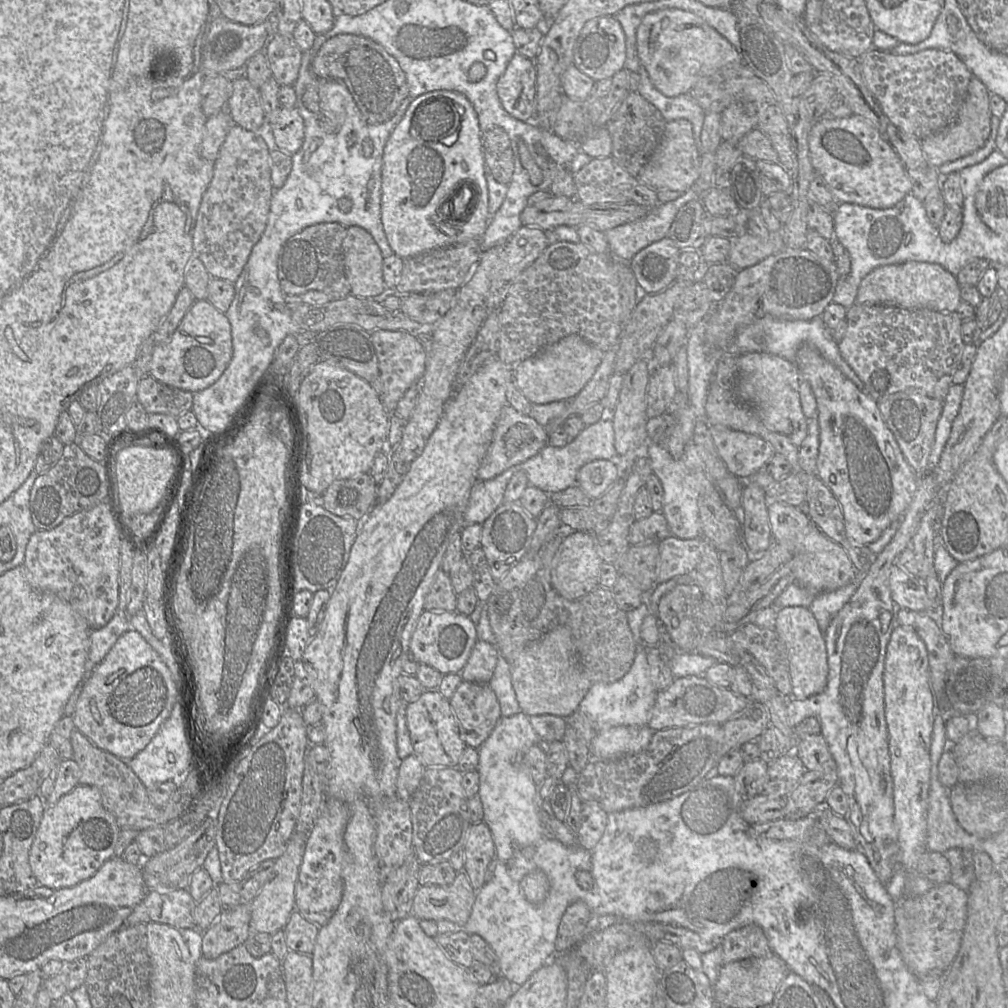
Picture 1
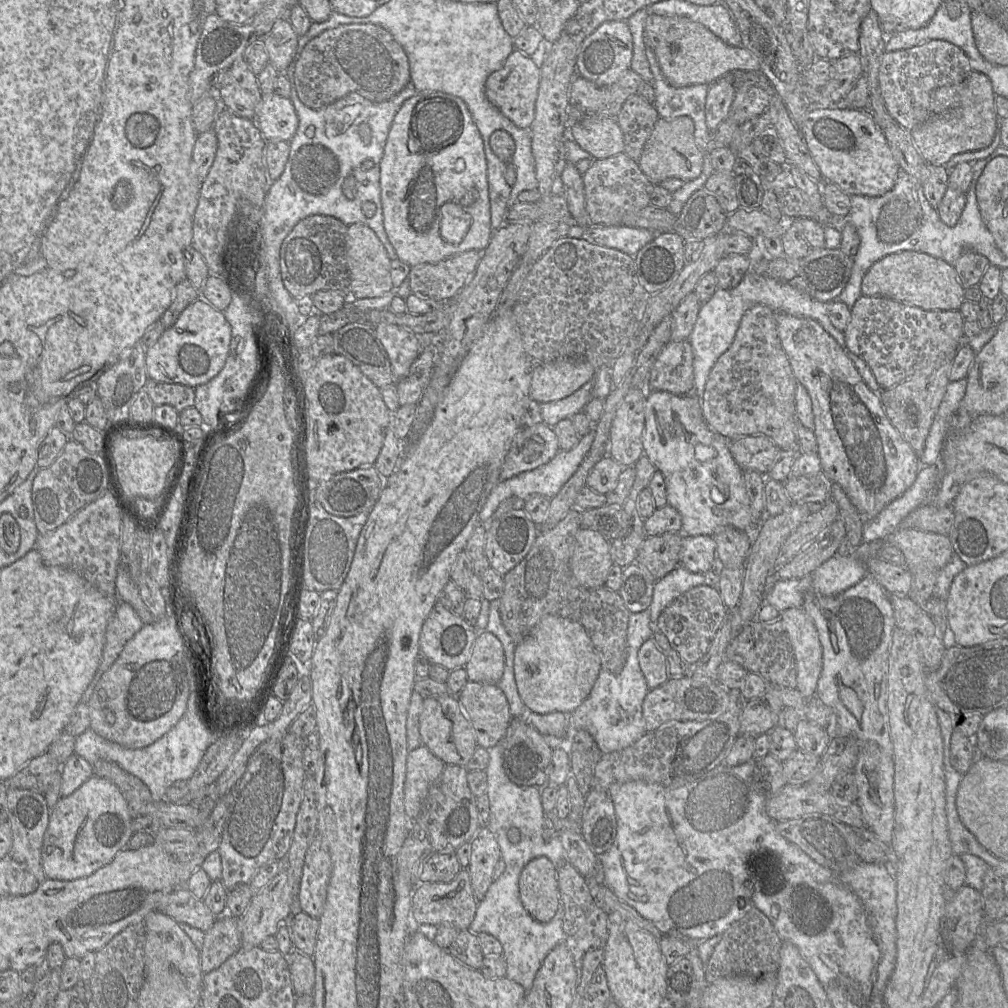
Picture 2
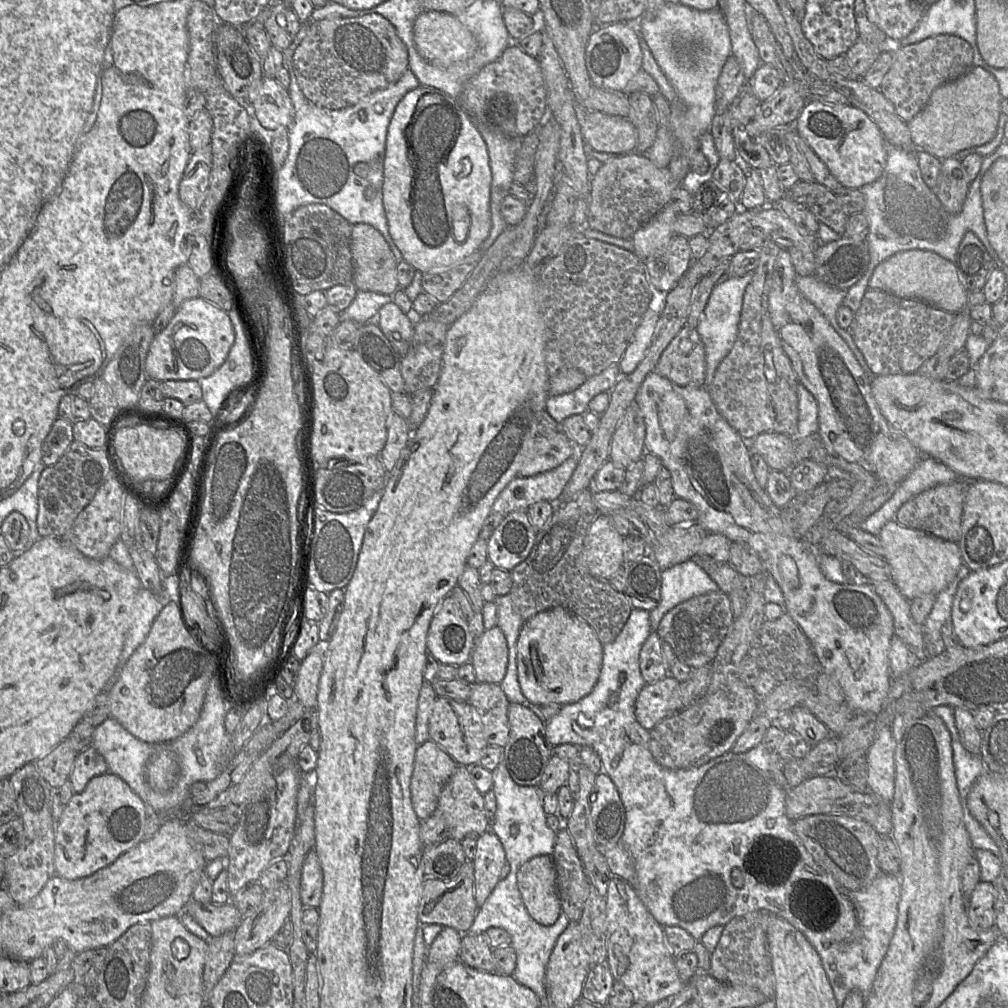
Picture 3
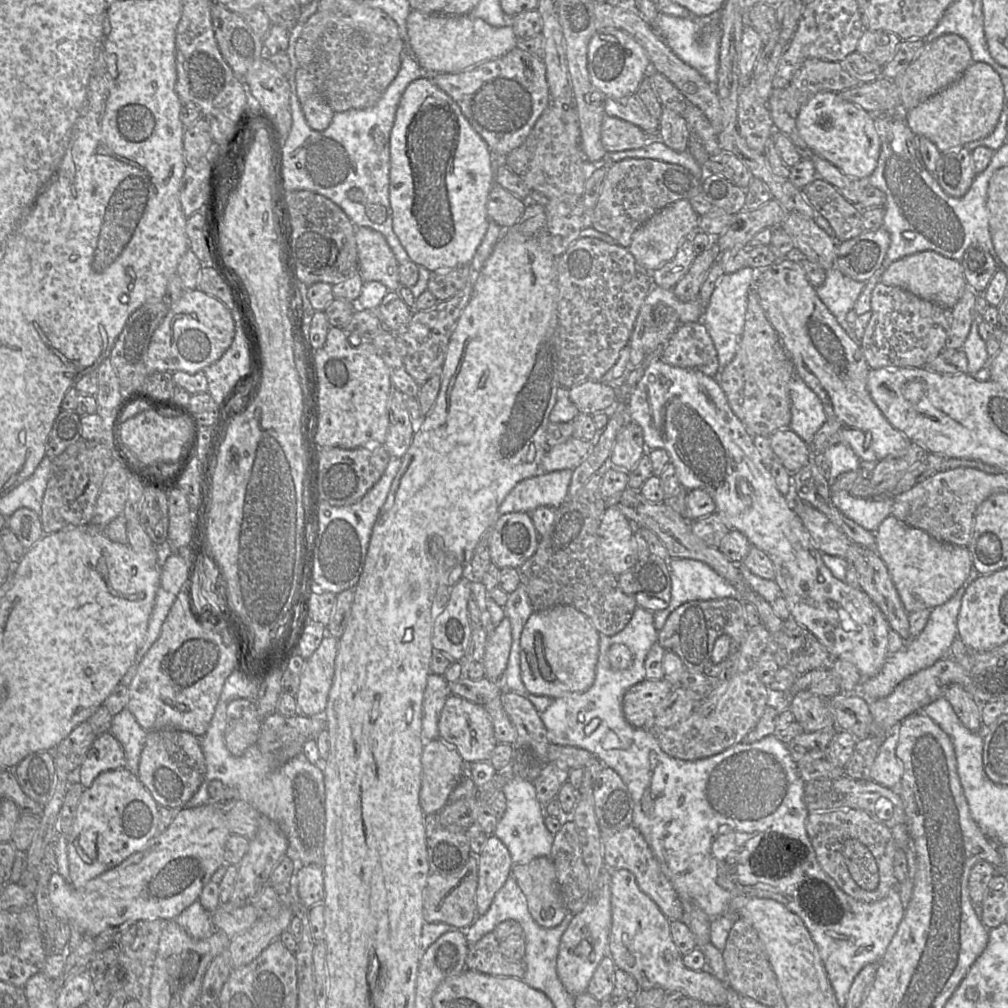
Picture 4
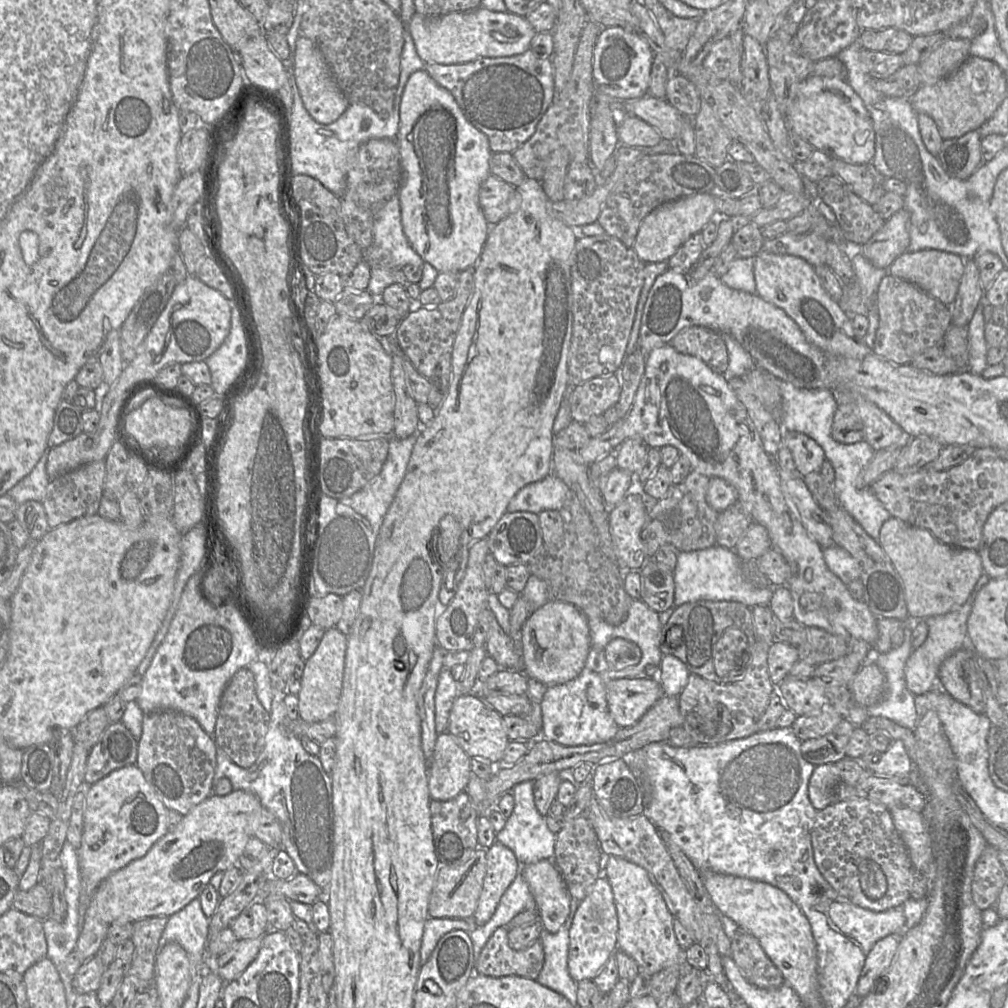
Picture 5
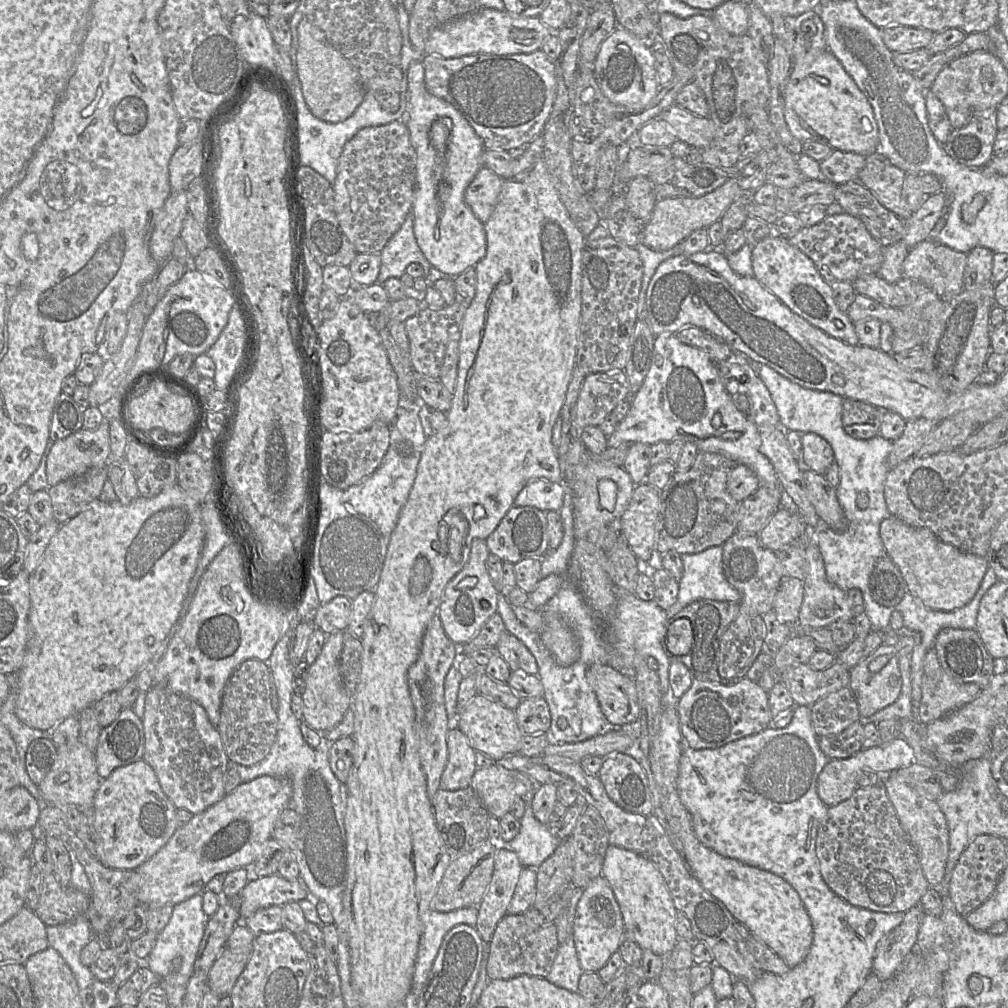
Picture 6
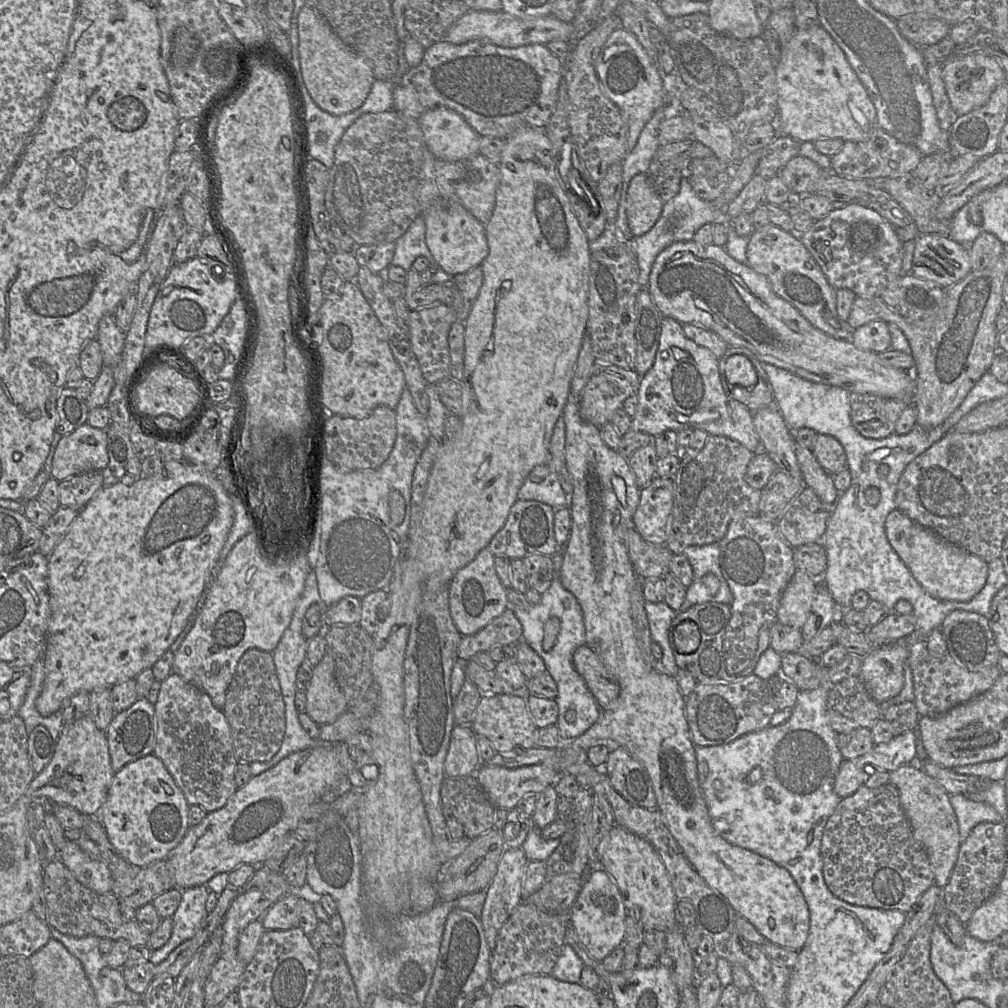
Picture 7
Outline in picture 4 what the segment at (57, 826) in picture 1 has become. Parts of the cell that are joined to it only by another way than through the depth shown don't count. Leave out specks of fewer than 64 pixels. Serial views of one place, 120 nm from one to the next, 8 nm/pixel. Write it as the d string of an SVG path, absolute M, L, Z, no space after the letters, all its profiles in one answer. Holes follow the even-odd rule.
M126 767L99 774L92 785L84 788L80 797L72 831L67 837L70 884L83 888L90 880L122 863L132 854L142 850L157 834L159 805L139 778Z

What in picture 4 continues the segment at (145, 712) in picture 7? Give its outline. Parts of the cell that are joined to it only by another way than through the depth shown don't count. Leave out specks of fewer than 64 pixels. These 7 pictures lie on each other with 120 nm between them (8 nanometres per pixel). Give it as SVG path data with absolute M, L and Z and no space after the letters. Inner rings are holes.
M107 731L95 738L84 762L76 774L72 775L72 781L79 781L86 789L102 772L123 768L125 765L126 758L122 745Z

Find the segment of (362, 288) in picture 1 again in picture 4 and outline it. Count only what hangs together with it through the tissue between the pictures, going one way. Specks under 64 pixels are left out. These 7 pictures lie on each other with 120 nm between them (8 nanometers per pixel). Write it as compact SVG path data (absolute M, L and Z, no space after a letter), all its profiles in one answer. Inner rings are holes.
M356 227L358 273L363 282L378 281L390 291L401 287L399 263L384 235L369 227Z

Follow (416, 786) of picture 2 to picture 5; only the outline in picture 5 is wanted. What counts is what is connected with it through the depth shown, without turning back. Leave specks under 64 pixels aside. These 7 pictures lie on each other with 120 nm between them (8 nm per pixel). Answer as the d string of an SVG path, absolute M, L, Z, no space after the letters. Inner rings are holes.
M449 732L438 734L434 753L428 761L431 799L447 801L465 791L472 774L471 757Z

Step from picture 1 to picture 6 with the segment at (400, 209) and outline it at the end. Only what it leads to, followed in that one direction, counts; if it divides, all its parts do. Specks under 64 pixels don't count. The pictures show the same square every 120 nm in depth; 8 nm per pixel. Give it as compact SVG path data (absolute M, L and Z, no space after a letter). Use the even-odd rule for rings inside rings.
M413 61L407 73L408 102L406 118L402 120L416 151L416 189L411 212L414 215L414 235L419 248L430 264L449 277L456 277L475 265L485 256L486 234L482 223L467 205L464 193L467 186L483 166L482 139L466 118L450 103L430 94L425 86L424 67L421 61Z

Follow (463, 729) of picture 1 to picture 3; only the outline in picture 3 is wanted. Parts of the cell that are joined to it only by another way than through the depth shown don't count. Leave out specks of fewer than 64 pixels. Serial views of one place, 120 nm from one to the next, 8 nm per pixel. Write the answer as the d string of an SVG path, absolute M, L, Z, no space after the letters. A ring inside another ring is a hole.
M475 682L467 701L477 712L488 745L504 747L509 740L508 706L501 684Z

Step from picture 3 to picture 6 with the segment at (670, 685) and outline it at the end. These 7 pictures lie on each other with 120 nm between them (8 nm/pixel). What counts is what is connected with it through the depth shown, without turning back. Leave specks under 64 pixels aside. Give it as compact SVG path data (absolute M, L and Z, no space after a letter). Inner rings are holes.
M592 664L587 668L586 678L610 727L621 727L639 719L638 694L632 677L607 665Z

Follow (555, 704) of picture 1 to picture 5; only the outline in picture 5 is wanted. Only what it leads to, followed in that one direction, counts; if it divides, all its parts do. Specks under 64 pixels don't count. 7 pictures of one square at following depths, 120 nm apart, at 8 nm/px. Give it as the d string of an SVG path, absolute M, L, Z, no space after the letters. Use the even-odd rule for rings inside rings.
M548 601L534 611L522 629L523 671L547 686L563 684L576 678L583 670L591 647L588 618L575 605Z

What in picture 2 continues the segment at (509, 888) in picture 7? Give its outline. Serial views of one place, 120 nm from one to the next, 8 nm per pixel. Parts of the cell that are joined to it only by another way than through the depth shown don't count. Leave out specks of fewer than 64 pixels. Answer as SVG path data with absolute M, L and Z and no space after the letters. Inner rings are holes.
M481 827L471 839L471 855L467 870L477 901L483 900L494 882L493 872L501 859L499 845L488 827Z

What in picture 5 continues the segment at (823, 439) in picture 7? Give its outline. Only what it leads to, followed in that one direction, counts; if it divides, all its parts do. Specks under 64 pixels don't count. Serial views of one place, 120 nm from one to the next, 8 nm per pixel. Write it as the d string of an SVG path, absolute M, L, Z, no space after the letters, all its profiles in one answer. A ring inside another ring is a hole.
M784 431L782 445L790 450L795 470L801 476L811 472L819 472L826 459L822 447L801 432Z

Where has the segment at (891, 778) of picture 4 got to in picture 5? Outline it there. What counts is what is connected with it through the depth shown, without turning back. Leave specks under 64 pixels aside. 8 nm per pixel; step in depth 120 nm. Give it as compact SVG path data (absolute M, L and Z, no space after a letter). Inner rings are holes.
M892 740L889 747L883 752L876 763L868 766L873 775L908 775L914 764L909 758L901 740Z

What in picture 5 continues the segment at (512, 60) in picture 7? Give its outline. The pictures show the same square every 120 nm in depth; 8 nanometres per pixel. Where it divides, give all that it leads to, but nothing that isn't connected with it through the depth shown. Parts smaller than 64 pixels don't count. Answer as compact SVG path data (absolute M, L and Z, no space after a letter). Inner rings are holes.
M532 50L522 54L479 58L463 64L425 64L427 74L448 90L466 119L484 133L493 153L512 153L534 133L555 97L553 66Z

